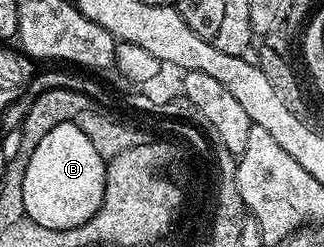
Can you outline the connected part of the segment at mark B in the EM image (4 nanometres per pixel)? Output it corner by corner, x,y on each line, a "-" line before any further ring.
74,120
63,122
44,136
41,143
37,144
32,159
29,160
23,189
23,212
33,223
39,223
41,227
72,229
93,219
93,215
103,202
106,182
106,160
104,157
97,153
88,136
75,125

